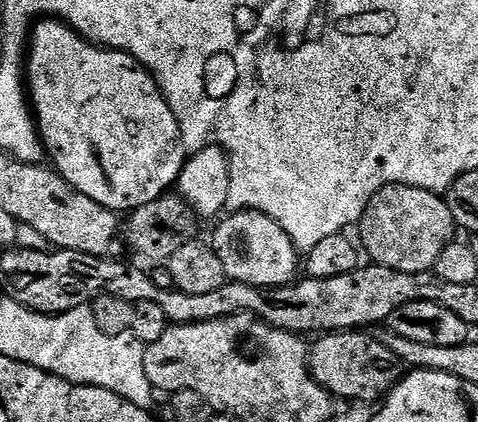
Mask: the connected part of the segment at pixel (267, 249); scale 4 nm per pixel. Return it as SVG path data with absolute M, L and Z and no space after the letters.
M255 209L234 211L229 215L231 217L215 231L212 248L217 251L220 263L224 263L224 271L231 282L261 290L279 289L299 276L300 250L278 221Z

